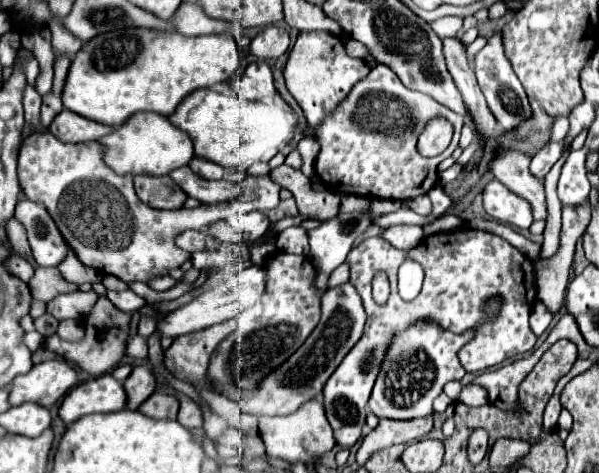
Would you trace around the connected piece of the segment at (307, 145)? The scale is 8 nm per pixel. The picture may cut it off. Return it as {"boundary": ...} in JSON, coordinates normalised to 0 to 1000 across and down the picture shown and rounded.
{"boundary":[[[509,290],[509,294],[503,294],[503,298],[499,298],[496,315],[499,315],[503,336],[506,336],[503,362],[506,362],[513,374],[519,374],[519,370],[523,370],[523,362],[526,362],[523,353],[526,353],[526,336],[529,336],[529,323],[533,323],[533,302],[529,302],[526,294]]]}

